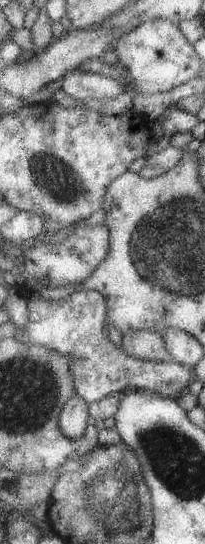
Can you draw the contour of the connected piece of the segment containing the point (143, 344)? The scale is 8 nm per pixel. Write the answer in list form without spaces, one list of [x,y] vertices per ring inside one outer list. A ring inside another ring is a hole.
[[[144,329],[136,333],[128,333],[124,337],[123,349],[135,357],[148,360],[172,360],[167,351],[163,336],[158,330]]]

